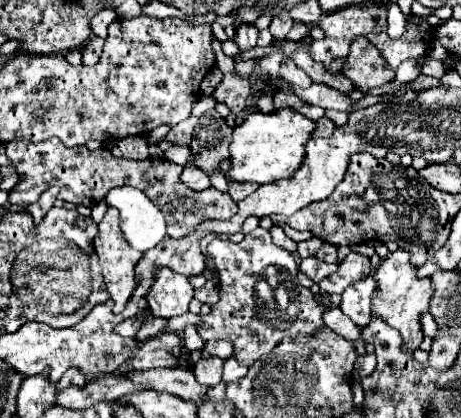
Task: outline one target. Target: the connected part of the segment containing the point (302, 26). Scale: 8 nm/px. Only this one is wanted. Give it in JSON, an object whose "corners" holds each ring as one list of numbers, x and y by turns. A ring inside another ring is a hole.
{"corners":[[295,21,291,31,287,33,287,41,301,41,305,37,309,37,309,27,303,21]]}

